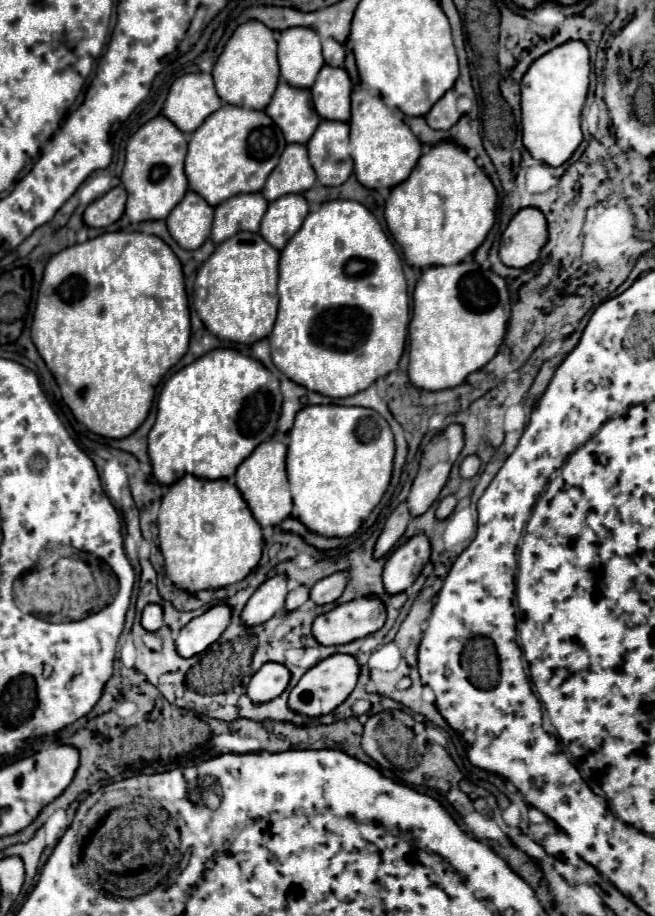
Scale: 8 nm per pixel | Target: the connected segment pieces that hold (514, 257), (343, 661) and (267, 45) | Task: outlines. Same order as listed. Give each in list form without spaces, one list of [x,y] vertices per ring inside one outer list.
[[[523,208],[513,216],[501,236],[499,258],[505,266],[525,268],[539,258],[547,240],[549,234],[543,212],[537,208]]]
[[[333,654],[327,660],[319,662],[317,666],[313,666],[299,682],[297,686],[289,692],[289,708],[293,712],[299,712],[303,716],[309,718],[317,718],[323,714],[333,712],[341,702],[345,702],[345,698],[353,692],[355,684],[357,684],[357,676],[359,676],[359,664],[355,662],[353,656],[347,654]]]
[[[255,20],[241,24],[229,38],[223,54],[219,56],[213,68],[213,80],[219,92],[219,98],[223,102],[235,104],[241,108],[265,110],[265,106],[271,102],[271,92],[275,92],[275,84],[279,82],[275,32]]]

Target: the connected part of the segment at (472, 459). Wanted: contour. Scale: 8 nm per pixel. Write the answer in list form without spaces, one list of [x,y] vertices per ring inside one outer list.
[[[467,456],[459,468],[461,478],[473,478],[479,472],[479,466],[481,466],[481,460],[477,456]]]

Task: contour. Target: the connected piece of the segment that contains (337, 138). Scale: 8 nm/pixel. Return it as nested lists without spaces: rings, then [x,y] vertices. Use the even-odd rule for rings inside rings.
[[[321,120],[309,144],[309,160],[323,186],[341,186],[353,174],[349,124]]]

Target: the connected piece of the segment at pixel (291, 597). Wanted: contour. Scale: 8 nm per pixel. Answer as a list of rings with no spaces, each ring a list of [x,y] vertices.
[[[295,586],[285,598],[285,606],[283,606],[281,614],[287,614],[287,612],[301,608],[303,604],[307,604],[307,600],[309,600],[309,588],[307,586]]]

